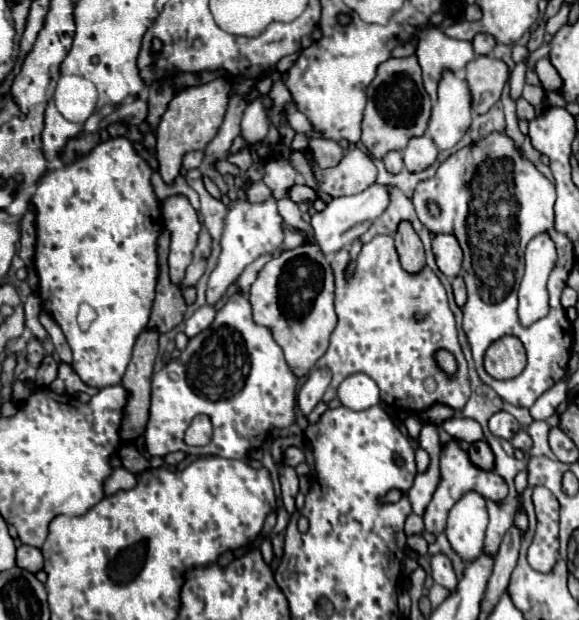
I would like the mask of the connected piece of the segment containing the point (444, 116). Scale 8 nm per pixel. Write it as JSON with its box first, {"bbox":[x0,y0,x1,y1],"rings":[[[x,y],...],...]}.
{"bbox":[426,69,472,149],"rings":[[[444,69],[438,83],[438,101],[432,107],[432,117],[426,129],[426,135],[436,143],[438,149],[452,149],[468,131],[472,123],[472,93],[468,93],[468,81],[458,77],[454,71]]]}

